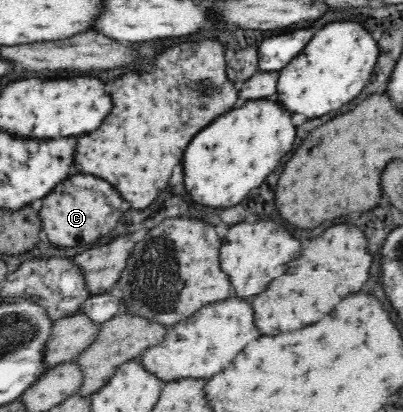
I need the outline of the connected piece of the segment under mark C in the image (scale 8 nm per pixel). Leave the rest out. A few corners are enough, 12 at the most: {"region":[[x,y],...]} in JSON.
{"region":[[79,173],[45,197],[39,215],[53,245],[107,235],[121,197]]}

